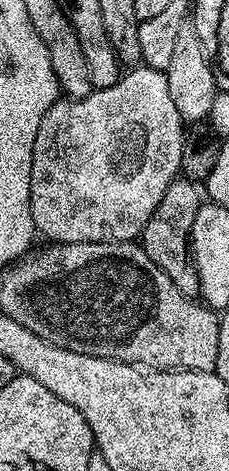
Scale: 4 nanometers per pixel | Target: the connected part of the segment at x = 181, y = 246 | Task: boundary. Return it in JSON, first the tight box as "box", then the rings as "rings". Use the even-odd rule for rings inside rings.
{"box":[139,175,203,298],"rings":[[[184,175],[178,176],[163,195],[159,207],[151,215],[151,219],[141,232],[139,244],[145,253],[183,291],[188,297],[196,298],[201,288],[201,280],[197,277],[197,267],[193,264],[191,256],[191,238],[193,236],[193,224],[199,207],[203,204],[203,193],[197,190],[198,182]]]}

